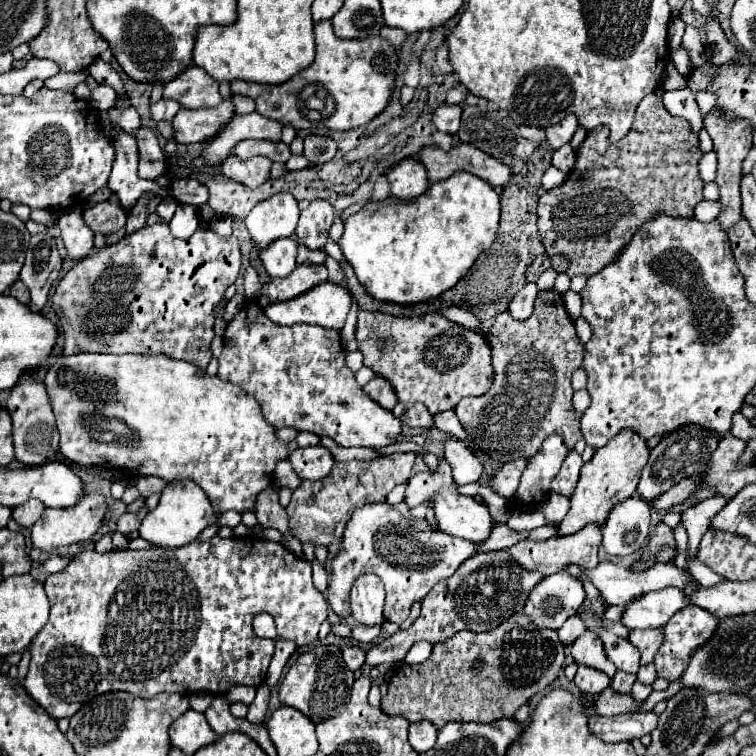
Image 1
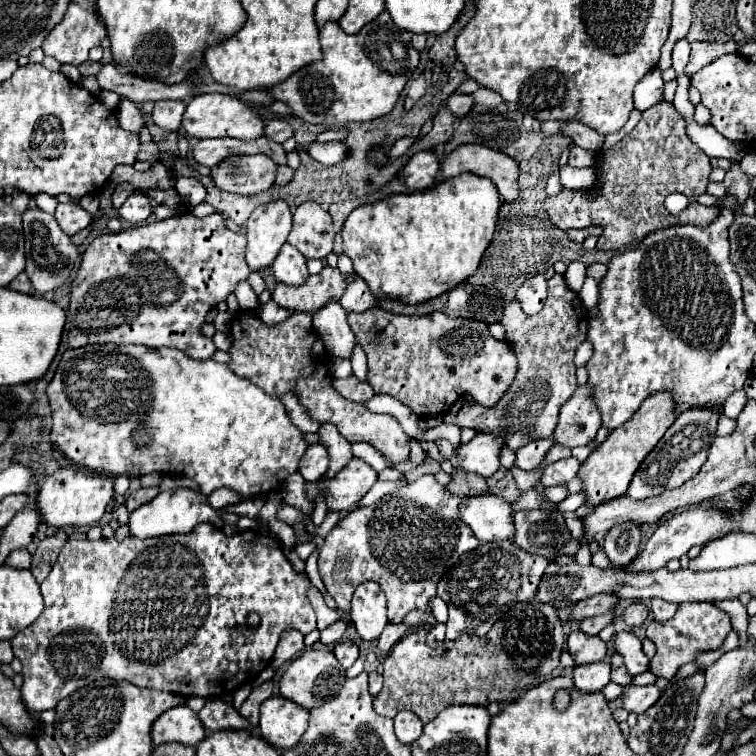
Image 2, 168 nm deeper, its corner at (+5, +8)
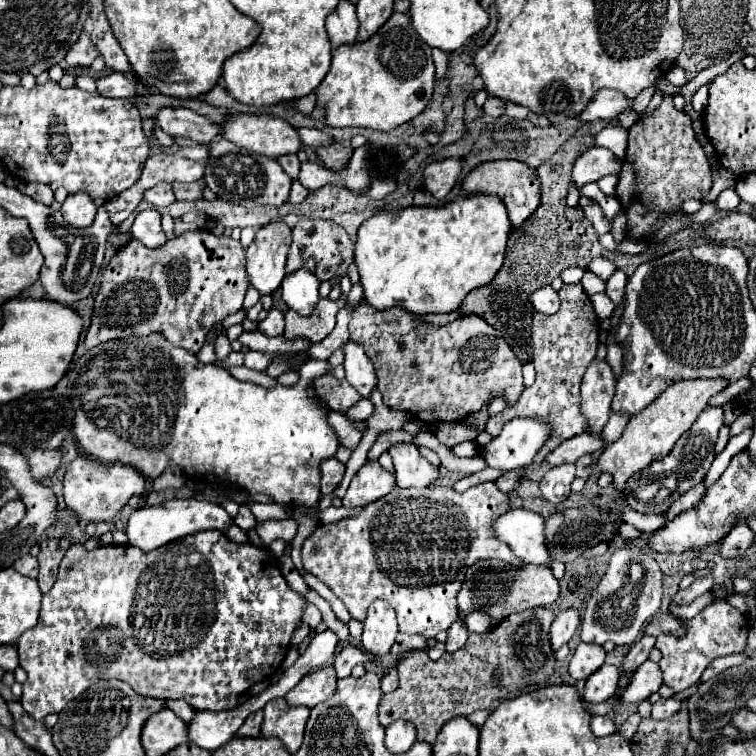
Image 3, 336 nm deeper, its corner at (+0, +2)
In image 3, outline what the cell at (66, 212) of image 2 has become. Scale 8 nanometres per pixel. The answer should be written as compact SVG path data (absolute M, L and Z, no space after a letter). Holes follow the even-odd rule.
M76 193L76 195L68 195L68 199L62 205L62 215L66 219L66 223L70 223L72 227L84 229L90 227L94 217L96 217L96 205L88 195Z

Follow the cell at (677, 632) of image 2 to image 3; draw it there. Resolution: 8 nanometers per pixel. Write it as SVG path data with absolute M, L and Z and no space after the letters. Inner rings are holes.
M718 601L706 607L706 611L698 613L694 619L678 619L678 621L686 629L684 637L676 637L672 633L662 633L656 637L656 647L662 651L660 669L664 673L664 683L674 691L684 691L694 683L698 683L700 675L714 659L744 651L748 637L748 619L726 601Z

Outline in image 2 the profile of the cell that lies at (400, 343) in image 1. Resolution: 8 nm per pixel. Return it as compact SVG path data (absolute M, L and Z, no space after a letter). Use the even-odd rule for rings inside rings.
M379 307L369 309L365 313L349 313L347 319L357 337L357 343L363 347L367 355L367 381L373 387L373 391L391 395L393 399L411 407L411 411L419 417L445 415L449 413L453 403L463 395L471 395L479 405L491 407L505 395L505 389L509 389L513 377L517 375L517 357L513 349L507 343L497 341L489 333L489 325L475 319L453 319L445 313L431 313L425 317L395 315Z

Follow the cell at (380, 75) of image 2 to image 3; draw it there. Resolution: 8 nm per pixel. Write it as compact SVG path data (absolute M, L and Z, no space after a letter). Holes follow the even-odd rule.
M392 13L392 17L368 39L358 43L346 43L334 49L332 65L324 81L314 89L316 107L324 109L324 121L330 127L368 127L374 131L392 131L398 125L414 119L430 101L434 85L432 47L426 47L414 29L406 13Z

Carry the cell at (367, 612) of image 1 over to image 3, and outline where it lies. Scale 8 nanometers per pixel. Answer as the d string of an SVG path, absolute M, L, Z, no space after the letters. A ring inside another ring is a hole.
M376 599L368 607L368 615L364 619L362 645L372 655L386 655L394 645L398 633L396 613L386 599Z

